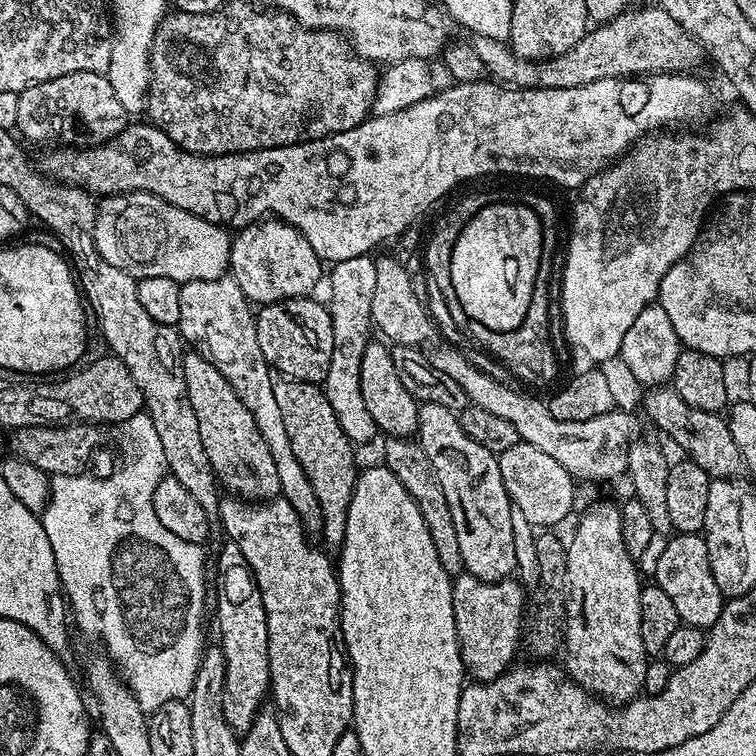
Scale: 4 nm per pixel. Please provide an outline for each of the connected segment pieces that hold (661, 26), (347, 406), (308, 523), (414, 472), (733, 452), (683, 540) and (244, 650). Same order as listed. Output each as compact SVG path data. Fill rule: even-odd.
M652 6L641 12L631 12L593 27L573 48L566 50L566 54L552 56L549 60L522 58L505 41L494 38L476 36L474 43L487 75L518 88L573 88L586 86L586 82L602 82L606 78L619 80L640 78L645 74L676 74L699 62L702 55L700 43L686 34L686 30L682 30L666 10Z
M371 255L358 258L346 258L335 261L332 268L332 304L327 305L334 326L334 354L330 354L330 370L323 382L324 393L334 406L334 414L338 418L338 426L351 440L353 445L368 444L378 429L374 418L370 418L370 410L366 410L366 402L362 400L362 354L370 343L374 325L370 314L370 302L374 302L374 286L378 286L378 270L376 260Z
M225 274L213 280L191 280L180 286L180 322L178 331L185 341L192 343L191 347L204 356L234 386L234 392L238 398L242 398L242 404L254 417L266 446L270 449L270 455L274 458L274 466L278 469L278 482L280 483L280 496L294 506L298 518L302 522L305 532L309 534L323 533L322 510L318 506L318 498L314 494L314 486L310 486L310 478L306 478L306 470L302 470L302 462L294 458L294 450L290 450L290 438L286 434L286 426L282 419L282 413L274 399L274 386L272 378L273 369L269 368L266 358L262 358L262 349L258 347L258 330L256 329L256 317L253 305L244 297L238 282L231 275Z
M388 438L383 441L383 463L395 474L398 482L406 486L410 498L416 500L418 510L422 510L422 522L426 522L426 530L430 530L430 539L434 541L434 550L438 550L438 562L442 562L442 570L455 578L464 572L462 549L458 546L458 529L454 527L454 518L450 514L450 502L446 502L446 494L442 494L442 486L430 466L430 458L422 450L422 446L412 438Z
M671 386L650 388L643 394L644 410L652 419L653 426L658 431L665 432L684 451L681 453L686 454L687 459L702 466L708 477L731 480L744 472L742 454L738 454L738 446L734 443L734 437L730 435L730 426L721 413L698 410L690 406L690 402L685 402Z
M686 532L665 539L662 558L658 558L654 573L654 582L666 590L670 602L674 602L674 610L678 610L681 624L707 630L714 622L718 622L726 597L718 590L718 582L714 582L714 570L710 570L710 554L706 550L703 535Z
M225 546L216 560L216 572L220 575L216 584L216 620L220 623L218 646L224 652L226 662L222 708L228 725L238 734L243 734L254 722L270 692L266 610L262 606L256 578L246 558L242 558L242 550Z

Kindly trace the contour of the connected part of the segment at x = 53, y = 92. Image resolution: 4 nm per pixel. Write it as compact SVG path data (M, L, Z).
M103 72L66 74L62 78L50 78L32 84L18 93L16 128L25 141L33 140L36 144L44 144L47 140L56 140L52 142L64 146L105 144L113 140L129 120L129 113L125 112L122 102L118 102Z

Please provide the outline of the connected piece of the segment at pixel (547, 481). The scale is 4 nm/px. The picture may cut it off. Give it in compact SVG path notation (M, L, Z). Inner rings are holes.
M523 442L510 446L510 450L499 453L502 482L506 486L513 506L522 510L524 517L537 529L548 530L551 524L560 524L572 512L576 500L577 481L556 459L550 458L538 446Z

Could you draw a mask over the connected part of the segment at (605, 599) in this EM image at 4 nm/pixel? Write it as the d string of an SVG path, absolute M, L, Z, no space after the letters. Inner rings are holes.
M614 503L596 504L589 512L580 516L576 529L572 532L572 541L566 544L568 550L567 591L572 591L572 600L580 604L572 616L572 625L566 628L566 652L568 657L562 660L563 667L575 684L582 685L592 695L613 705L623 706L644 692L646 666L650 653L642 646L642 606L640 590L642 573L637 561L626 550L622 542L622 518L620 509Z

